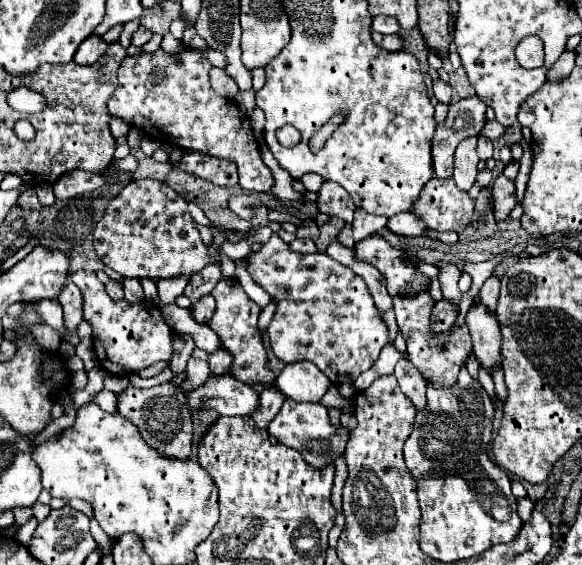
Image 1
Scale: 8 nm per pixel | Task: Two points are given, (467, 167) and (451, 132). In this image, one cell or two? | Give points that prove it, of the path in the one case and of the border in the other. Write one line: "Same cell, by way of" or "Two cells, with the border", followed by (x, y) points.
Two cells, with the border (452, 176), (454, 171), (454, 154), (457, 150), (457, 147), (461, 144), (461, 141), (464, 141), (465, 139), (467, 139), (467, 137), (478, 136)

